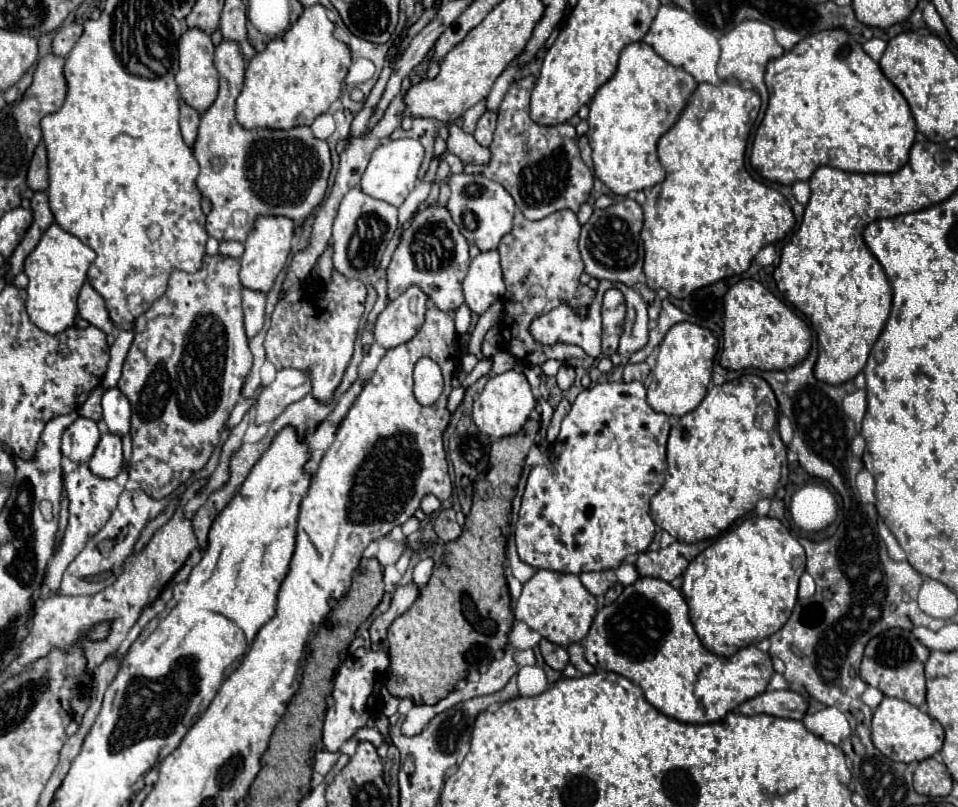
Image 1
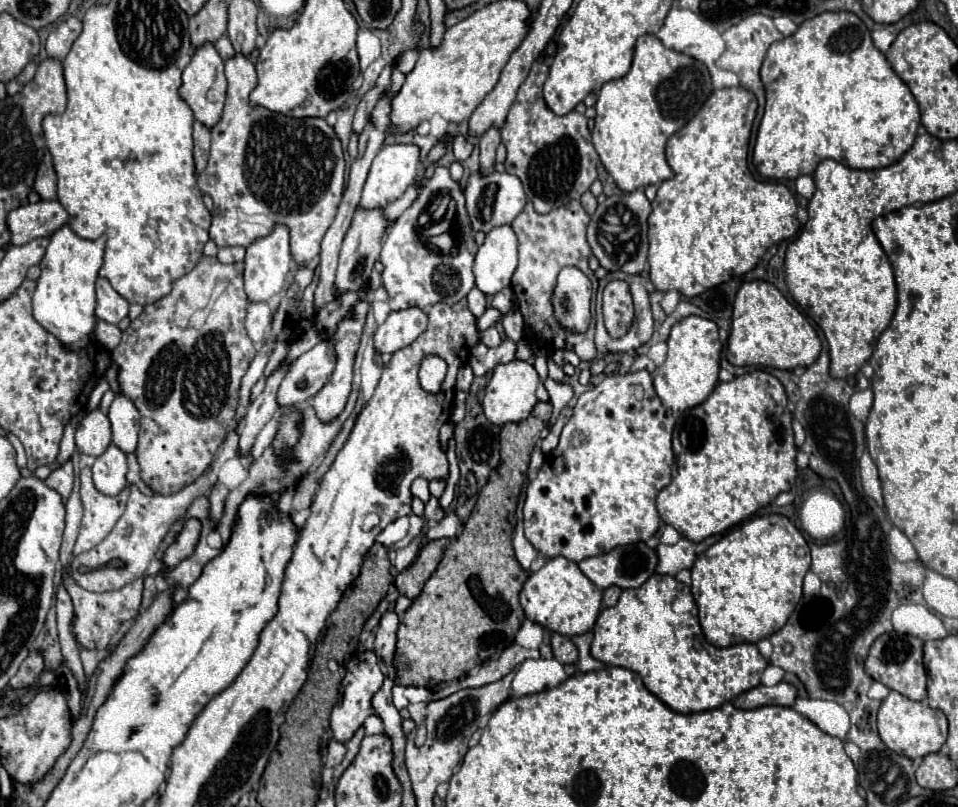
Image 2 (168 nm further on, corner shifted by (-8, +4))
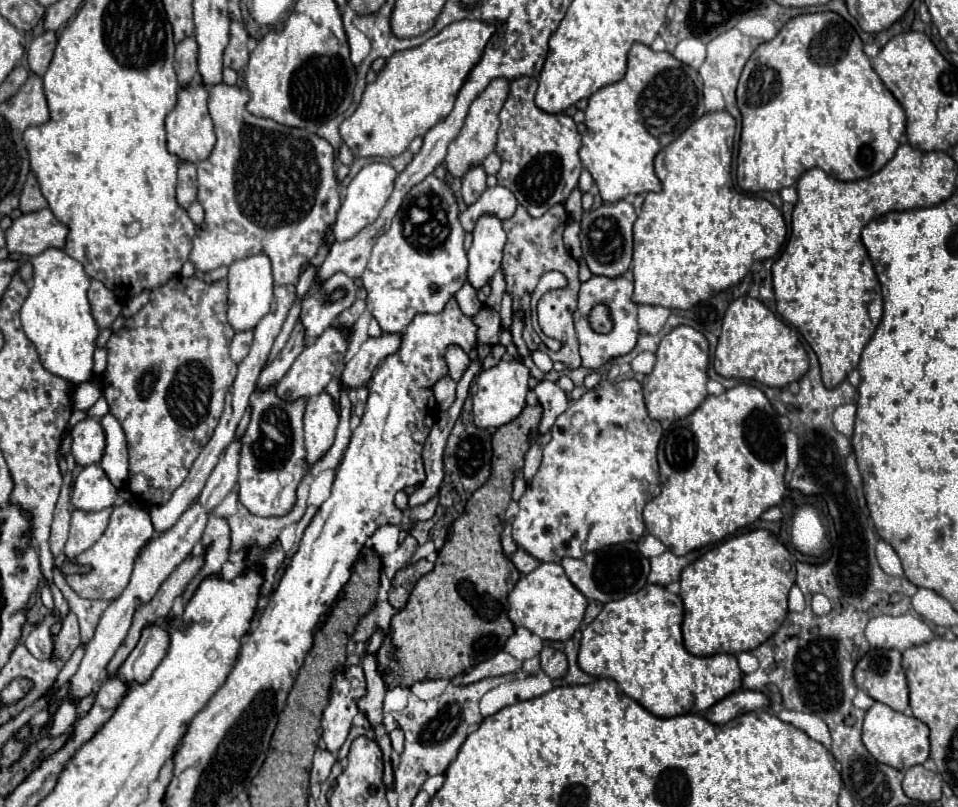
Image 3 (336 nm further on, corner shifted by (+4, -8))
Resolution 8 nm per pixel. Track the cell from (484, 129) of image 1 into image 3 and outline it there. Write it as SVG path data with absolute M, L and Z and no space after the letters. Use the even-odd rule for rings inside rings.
M474 167L462 177L462 199L466 205L476 203L476 199L486 191L486 173L482 167Z

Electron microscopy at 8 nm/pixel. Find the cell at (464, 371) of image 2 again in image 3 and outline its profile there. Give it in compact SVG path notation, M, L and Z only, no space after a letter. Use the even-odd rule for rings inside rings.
M442 377L434 387L432 387L434 395L436 395L436 401L438 401L438 407L442 411L448 411L450 405L454 403L456 399L456 381L452 381L450 377Z

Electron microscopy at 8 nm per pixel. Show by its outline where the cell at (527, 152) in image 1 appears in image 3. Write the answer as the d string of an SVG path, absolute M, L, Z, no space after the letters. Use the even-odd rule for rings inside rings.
M520 77L510 83L508 99L498 113L500 129L496 153L502 159L502 167L496 177L500 185L508 187L516 195L518 203L526 207L532 217L542 217L556 203L564 203L570 191L578 185L582 171L578 151L582 141L570 115L550 115L536 107L536 85L538 81L534 77Z

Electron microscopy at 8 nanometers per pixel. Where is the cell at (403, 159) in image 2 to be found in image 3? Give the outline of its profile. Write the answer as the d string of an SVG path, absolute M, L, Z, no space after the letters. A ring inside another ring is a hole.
M370 163L366 167L360 169L360 173L350 181L350 185L346 187L346 197L342 201L342 207L338 209L336 215L336 223L332 227L332 235L334 241L348 241L352 239L360 229L364 229L366 225L374 223L374 219L380 215L382 207L386 205L388 197L392 195L394 189L394 179L396 179L396 171L394 167L390 167L388 163Z

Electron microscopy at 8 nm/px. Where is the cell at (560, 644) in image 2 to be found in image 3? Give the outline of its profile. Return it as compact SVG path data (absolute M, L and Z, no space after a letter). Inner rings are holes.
M544 647L542 653L540 653L540 659L542 659L542 671L548 677L558 679L558 677L566 675L568 661L566 661L566 655L562 651L556 651L552 647Z

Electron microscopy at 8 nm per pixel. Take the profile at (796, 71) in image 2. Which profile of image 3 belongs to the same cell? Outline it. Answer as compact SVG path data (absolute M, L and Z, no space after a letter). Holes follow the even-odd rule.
M822 11L822 13L808 13L808 15L798 15L790 19L774 39L762 43L756 47L756 51L750 55L748 63L744 65L744 71L740 75L740 83L736 89L736 103L742 113L742 135L740 135L740 149L738 149L738 186L747 194L755 194L762 191L780 191L784 187L790 187L798 181L798 177L812 167L824 169L828 175L840 179L840 181L854 181L854 179L864 179L874 173L878 173L896 153L900 145L900 137L906 131L906 115L902 111L902 105L886 91L884 83L878 79L876 71L870 65L870 59L862 51L862 41L854 27L844 21L838 13L834 11Z

